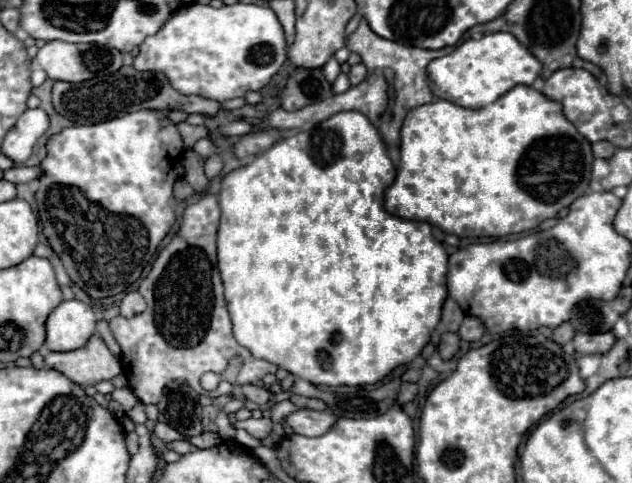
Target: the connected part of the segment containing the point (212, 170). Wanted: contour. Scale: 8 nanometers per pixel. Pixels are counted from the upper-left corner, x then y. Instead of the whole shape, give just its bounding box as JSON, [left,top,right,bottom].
[205,155,223,177]

